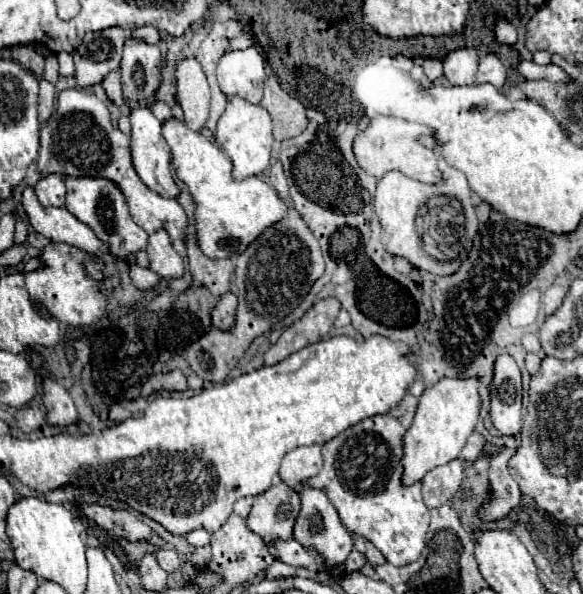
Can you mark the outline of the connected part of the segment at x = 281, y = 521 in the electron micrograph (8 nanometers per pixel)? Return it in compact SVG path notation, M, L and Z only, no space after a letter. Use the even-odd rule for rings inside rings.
M279 481L253 499L253 507L247 515L247 527L267 543L273 543L275 539L291 539L293 525L301 509L299 493Z

